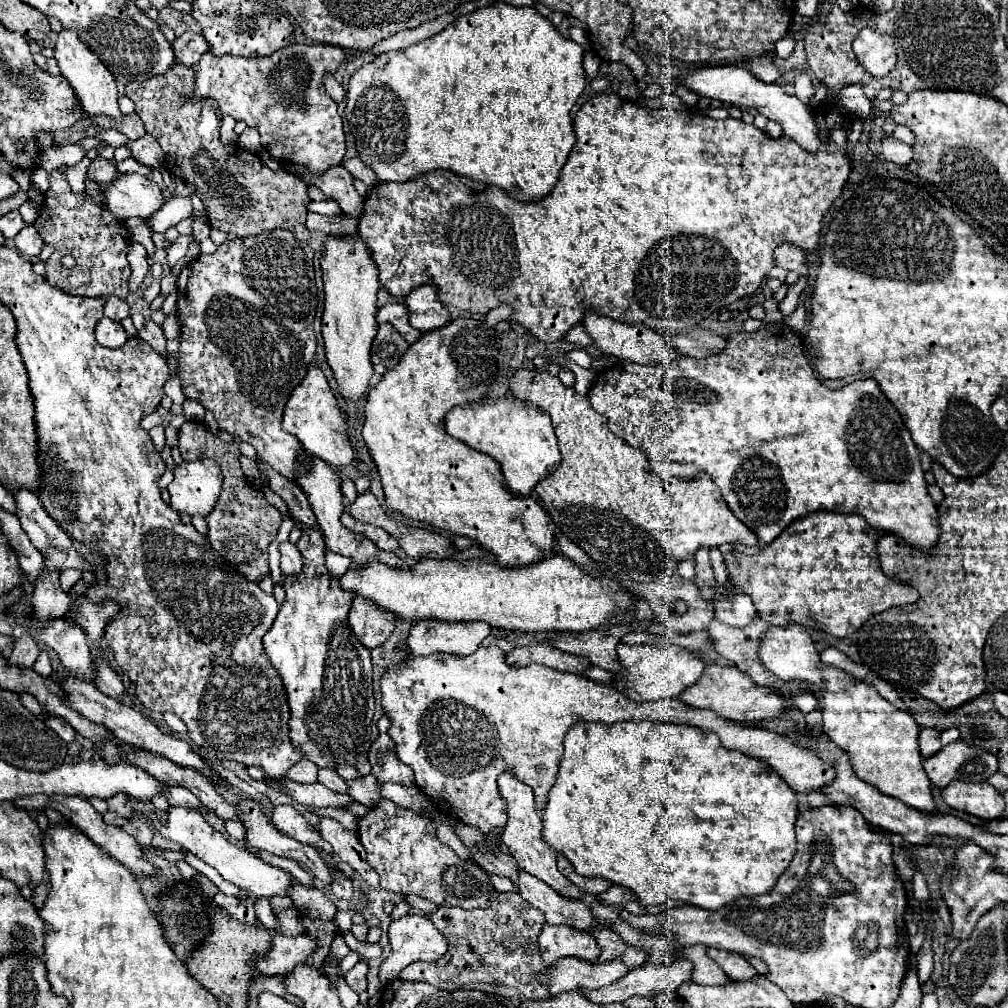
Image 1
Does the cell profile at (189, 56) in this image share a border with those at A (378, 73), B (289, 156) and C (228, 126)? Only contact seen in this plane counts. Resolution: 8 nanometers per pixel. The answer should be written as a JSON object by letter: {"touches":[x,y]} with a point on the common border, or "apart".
{"A":"apart","B":{"touches":[200,59]},"C":"apart"}

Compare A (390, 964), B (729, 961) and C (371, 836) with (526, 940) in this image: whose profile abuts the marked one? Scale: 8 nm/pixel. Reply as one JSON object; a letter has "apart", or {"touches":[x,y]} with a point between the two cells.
{"A":{"touches":[431,960]},"B":"apart","C":{"touches":[468,909]}}

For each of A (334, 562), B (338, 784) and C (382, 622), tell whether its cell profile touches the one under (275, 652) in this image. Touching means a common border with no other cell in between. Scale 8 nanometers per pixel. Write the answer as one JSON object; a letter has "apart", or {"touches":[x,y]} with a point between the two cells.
{"A":{"touches":[326,567]},"B":{"touches":[327,768]},"C":{"touches":[352,628]}}

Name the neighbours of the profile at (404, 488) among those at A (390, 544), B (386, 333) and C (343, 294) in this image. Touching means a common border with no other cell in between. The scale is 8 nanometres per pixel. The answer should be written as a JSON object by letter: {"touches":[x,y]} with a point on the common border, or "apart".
{"A":"apart","B":{"touches":[400,359]},"C":{"touches":[367,393]}}

